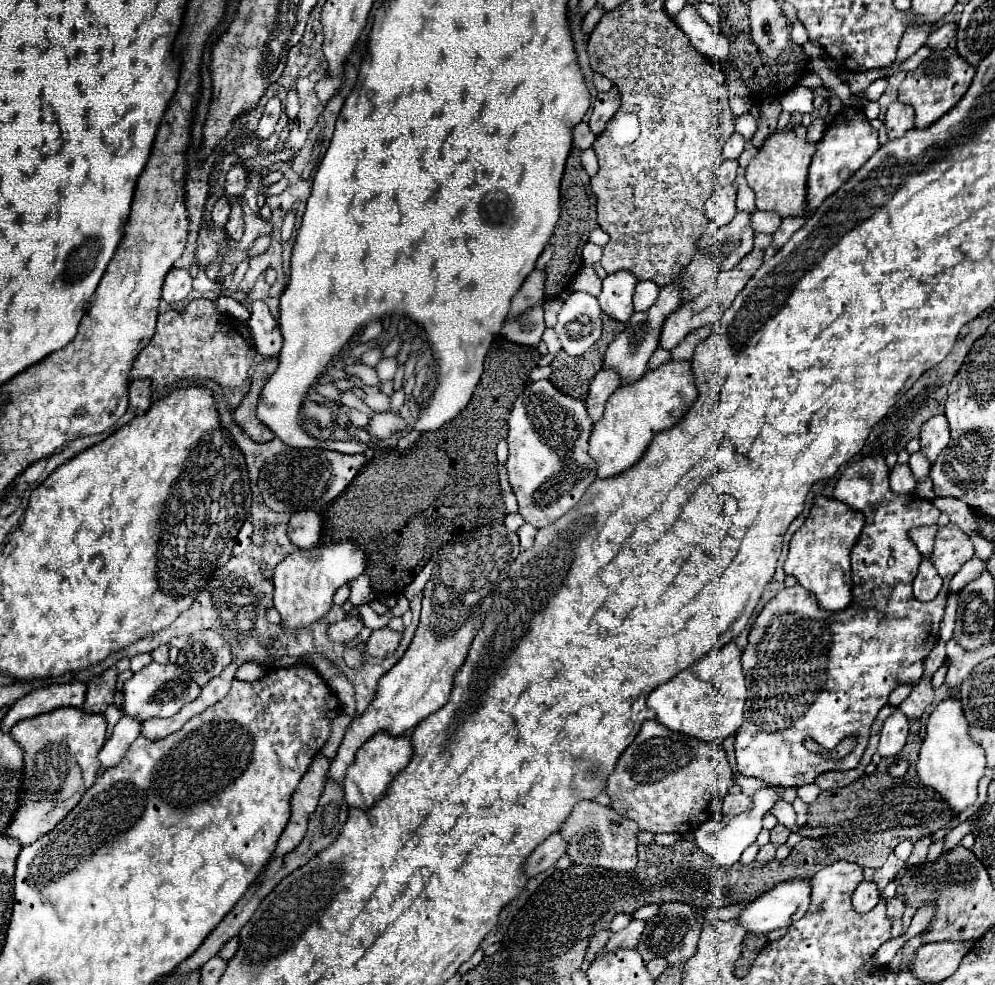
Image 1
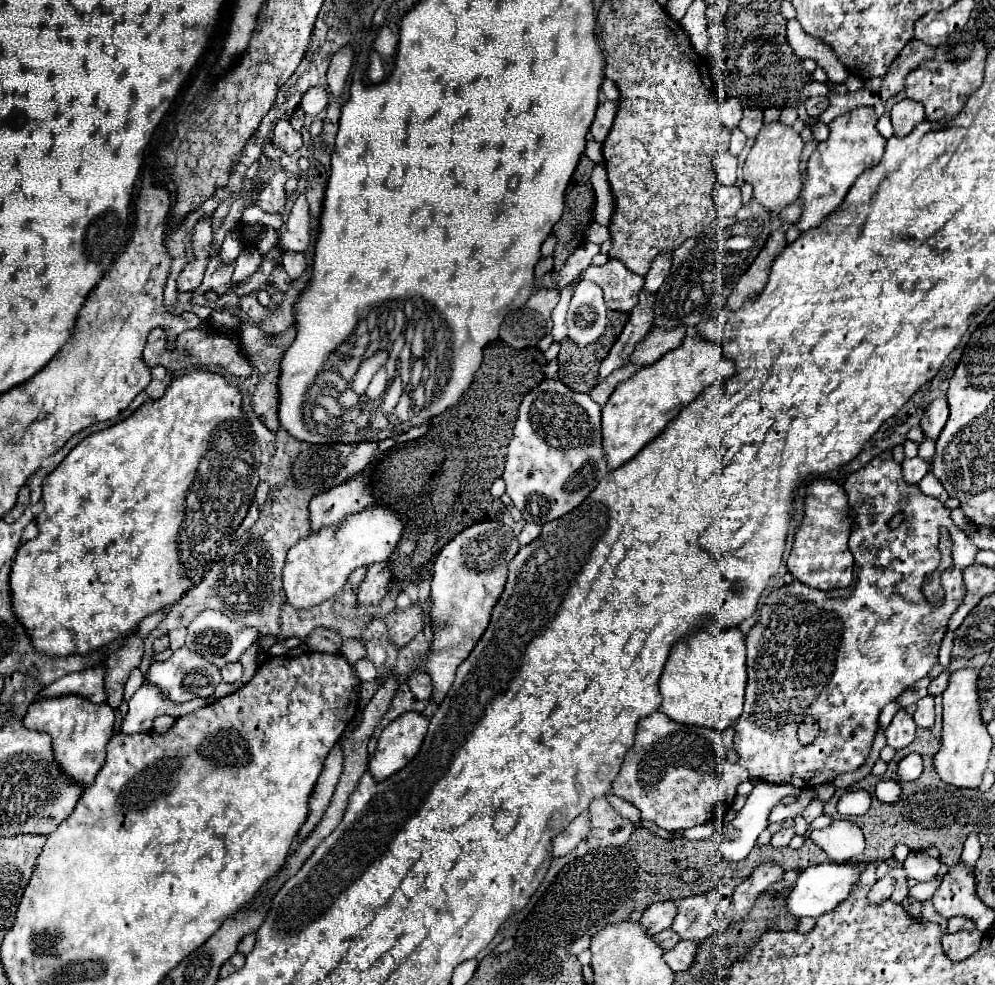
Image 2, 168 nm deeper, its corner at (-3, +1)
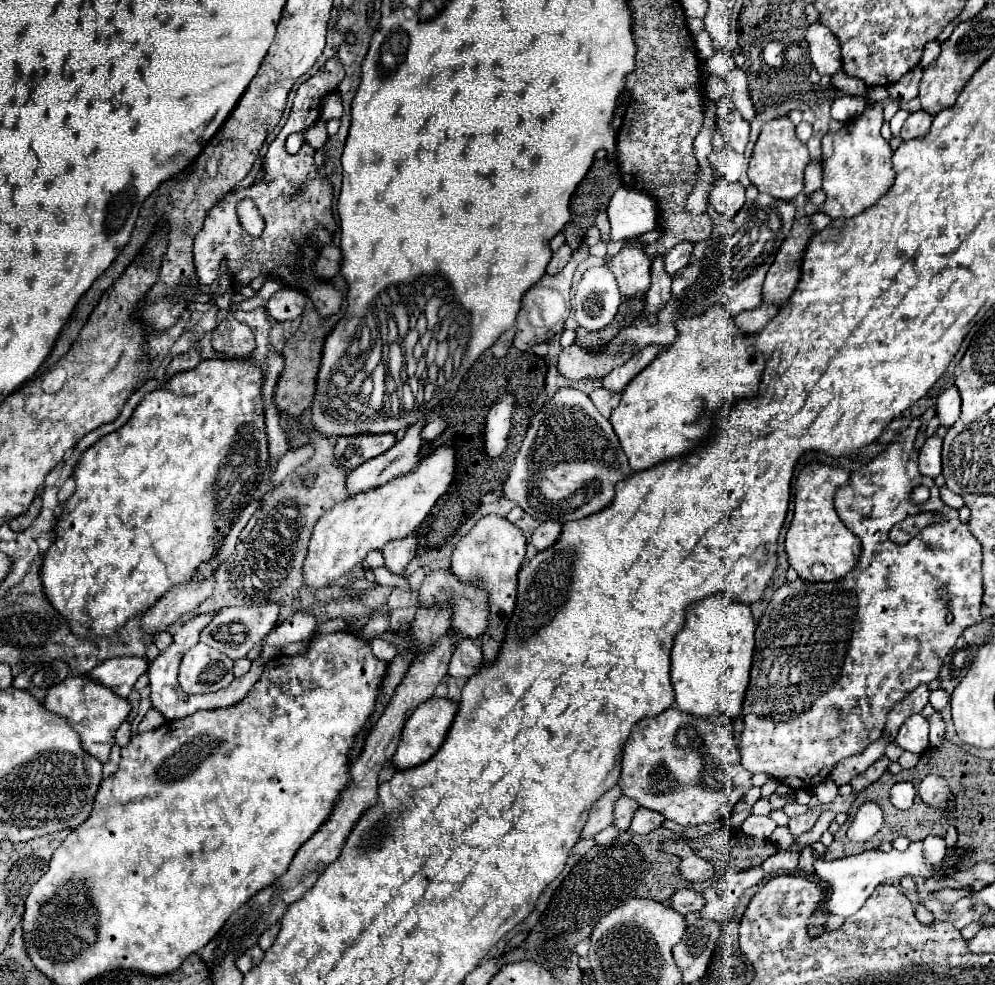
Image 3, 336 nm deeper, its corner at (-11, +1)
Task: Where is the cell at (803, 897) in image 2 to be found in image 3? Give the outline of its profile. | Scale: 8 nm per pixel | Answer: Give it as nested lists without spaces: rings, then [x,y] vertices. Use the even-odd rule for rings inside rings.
[[[914,840],[910,842],[908,850],[898,852],[898,850],[890,850],[890,852],[882,852],[882,850],[866,850],[862,854],[856,856],[846,856],[840,860],[822,860],[818,858],[814,862],[814,870],[818,874],[818,878],[828,884],[828,896],[824,900],[824,910],[842,918],[852,916],[856,910],[860,910],[860,906],[868,900],[868,896],[874,892],[874,888],[878,884],[894,884],[904,876],[922,876],[922,878],[952,878],[954,872],[958,872],[958,862],[964,858],[966,848],[958,848],[956,844],[946,848],[946,856],[942,860],[942,864],[930,866],[924,860],[924,846],[922,840]]]

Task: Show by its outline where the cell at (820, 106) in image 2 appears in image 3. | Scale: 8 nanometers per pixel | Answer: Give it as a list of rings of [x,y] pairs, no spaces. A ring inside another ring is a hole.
[[[842,96],[842,98],[836,98],[832,102],[832,118],[836,120],[852,120],[856,118],[858,114],[862,114],[862,110],[868,106],[868,98],[866,96]]]

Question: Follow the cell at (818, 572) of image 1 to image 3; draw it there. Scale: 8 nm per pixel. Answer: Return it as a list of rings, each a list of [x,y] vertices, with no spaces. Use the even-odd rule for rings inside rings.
[[[820,462],[806,464],[796,482],[796,510],[794,520],[786,532],[788,564],[798,572],[802,580],[838,580],[846,576],[858,562],[860,538],[852,534],[834,510],[834,494],[846,484],[850,474],[844,468],[824,466]]]

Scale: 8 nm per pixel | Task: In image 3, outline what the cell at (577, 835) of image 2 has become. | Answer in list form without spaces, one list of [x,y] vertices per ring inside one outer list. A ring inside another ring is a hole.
[[[612,786],[610,790],[606,790],[606,794],[602,794],[602,798],[598,798],[598,802],[594,802],[590,810],[590,818],[582,830],[582,838],[590,838],[598,834],[600,830],[604,830],[614,822],[614,802],[620,796],[622,796],[620,786]]]

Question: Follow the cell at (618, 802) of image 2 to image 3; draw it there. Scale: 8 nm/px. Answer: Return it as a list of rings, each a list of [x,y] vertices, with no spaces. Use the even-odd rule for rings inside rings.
[[[640,808],[634,818],[632,818],[632,824],[630,824],[630,830],[636,832],[636,834],[646,834],[646,832],[652,832],[656,830],[660,824],[664,822],[662,814],[654,812],[654,810],[646,810],[646,808]]]

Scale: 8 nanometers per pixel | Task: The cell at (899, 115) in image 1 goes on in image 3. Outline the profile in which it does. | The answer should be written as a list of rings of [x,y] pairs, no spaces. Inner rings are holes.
[[[914,112],[908,116],[908,120],[902,126],[900,138],[902,140],[914,140],[914,138],[922,138],[932,124],[932,116],[926,112]]]

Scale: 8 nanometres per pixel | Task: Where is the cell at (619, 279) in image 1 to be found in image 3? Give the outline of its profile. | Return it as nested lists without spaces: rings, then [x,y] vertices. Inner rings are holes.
[[[638,236],[626,244],[616,258],[612,258],[610,268],[618,280],[620,292],[624,298],[644,294],[650,288],[650,264],[652,260],[644,252],[644,244],[638,242]]]

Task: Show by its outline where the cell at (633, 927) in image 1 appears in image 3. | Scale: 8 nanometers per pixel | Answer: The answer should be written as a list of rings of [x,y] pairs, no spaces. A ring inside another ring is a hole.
[[[688,888],[678,890],[670,900],[672,900],[672,908],[684,916],[702,910],[702,894],[696,890],[688,890]]]

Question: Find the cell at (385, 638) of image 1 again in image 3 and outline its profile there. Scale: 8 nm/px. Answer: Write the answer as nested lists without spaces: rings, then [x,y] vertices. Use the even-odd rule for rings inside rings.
[[[432,570],[426,574],[422,586],[420,586],[420,604],[428,606],[434,600],[444,602],[444,600],[452,600],[454,602],[454,616],[452,616],[452,626],[456,630],[460,630],[464,636],[468,636],[470,640],[480,638],[488,626],[490,626],[490,606],[488,606],[488,594],[484,590],[472,588],[464,582],[458,582],[458,578],[454,578],[454,574],[450,574],[448,570]]]

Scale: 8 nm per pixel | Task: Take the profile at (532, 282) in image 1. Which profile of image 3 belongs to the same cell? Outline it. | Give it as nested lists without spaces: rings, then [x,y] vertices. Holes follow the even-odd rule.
[[[564,244],[558,252],[554,252],[552,254],[552,260],[550,260],[550,264],[548,264],[548,274],[558,274],[566,264],[568,264],[568,260],[570,260],[570,256],[572,256],[572,248],[568,246],[568,244]]]

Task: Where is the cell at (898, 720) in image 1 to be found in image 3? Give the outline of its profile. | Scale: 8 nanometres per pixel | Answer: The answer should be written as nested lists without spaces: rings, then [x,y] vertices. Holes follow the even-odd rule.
[[[922,714],[910,716],[902,726],[896,736],[896,744],[902,746],[908,752],[922,754],[930,748],[928,744],[928,720]]]

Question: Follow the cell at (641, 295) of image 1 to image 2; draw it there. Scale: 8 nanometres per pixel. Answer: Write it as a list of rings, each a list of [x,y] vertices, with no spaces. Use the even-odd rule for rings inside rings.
[[[660,254],[660,256],[654,260],[650,272],[646,274],[646,282],[644,282],[644,290],[646,290],[648,294],[656,294],[656,292],[658,292],[658,288],[660,288],[662,282],[664,282],[664,278],[668,276],[670,266],[672,266],[672,254]]]

